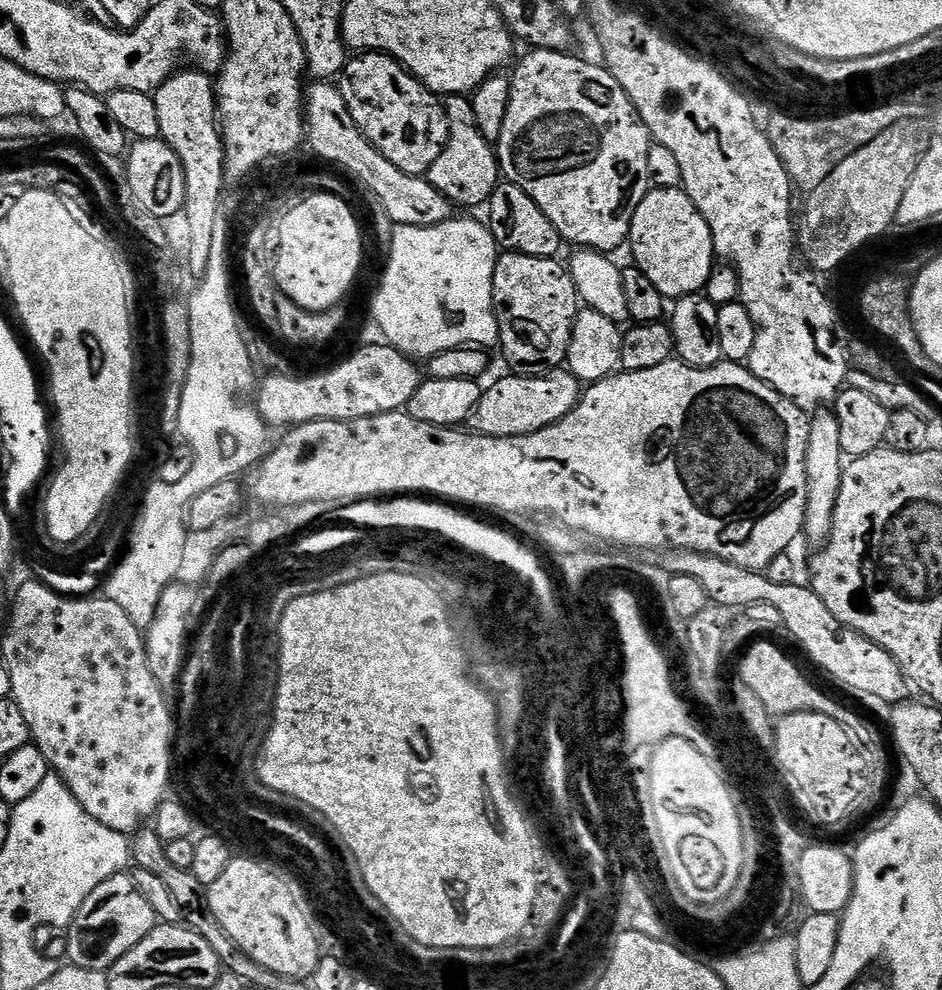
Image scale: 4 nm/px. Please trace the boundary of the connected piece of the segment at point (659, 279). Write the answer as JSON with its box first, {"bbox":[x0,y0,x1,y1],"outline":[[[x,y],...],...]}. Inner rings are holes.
{"bbox":[630,188,714,298],"outline":[[[652,188],[646,194],[646,198],[642,198],[642,202],[638,206],[638,210],[632,219],[632,234],[630,237],[630,249],[632,248],[632,256],[635,267],[642,270],[642,274],[646,274],[646,278],[650,278],[650,282],[654,282],[654,286],[658,286],[658,290],[665,298],[679,298],[681,296],[695,296],[703,293],[708,287],[708,279],[714,267],[714,249],[712,246],[712,231],[710,226],[706,226],[706,218],[702,218],[702,214],[698,214],[698,210],[694,206],[694,202],[690,202],[690,198],[680,188]]]}

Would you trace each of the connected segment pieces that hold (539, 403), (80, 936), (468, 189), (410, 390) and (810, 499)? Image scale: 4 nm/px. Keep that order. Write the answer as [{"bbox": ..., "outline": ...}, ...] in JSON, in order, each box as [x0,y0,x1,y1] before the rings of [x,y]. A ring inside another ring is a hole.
[{"bbox":[470,367,582,438],"outline":[[[563,367],[554,368],[542,376],[507,374],[480,393],[478,406],[470,417],[471,431],[479,436],[514,438],[529,436],[570,414],[582,395],[581,381]]]},{"bbox":[66,875,157,972],"outline":[[[131,875],[106,878],[106,882],[102,882],[102,886],[98,886],[98,890],[82,902],[78,914],[74,914],[66,929],[67,963],[82,970],[107,972],[114,962],[118,962],[118,958],[122,958],[122,954],[134,950],[134,946],[138,946],[138,942],[142,942],[142,938],[146,938],[146,934],[150,934],[157,924],[154,906],[142,898]]]},{"bbox":[426,95,501,208],"outline":[[[467,95],[449,96],[443,101],[448,116],[448,141],[438,154],[438,162],[430,166],[426,179],[454,206],[476,208],[487,205],[496,185],[501,183],[500,162],[493,141],[486,139],[478,128],[478,118]]]},{"bbox":[254,342,422,426],"outline":[[[387,342],[358,348],[353,356],[317,376],[265,375],[265,380],[263,377],[259,381],[254,399],[261,419],[269,426],[295,426],[309,424],[312,420],[353,420],[407,409],[410,398],[414,398],[422,383],[421,365],[419,368],[413,357],[399,352]]]},{"bbox":[803,410,846,546],"outline":[[[820,410],[811,417],[806,446],[806,514],[803,539],[815,546],[823,546],[832,533],[834,506],[838,502],[840,479],[844,473],[846,453],[840,429],[840,417],[835,411]],[[829,411],[829,412],[828,412]],[[817,415],[817,416],[816,416]]]}]

